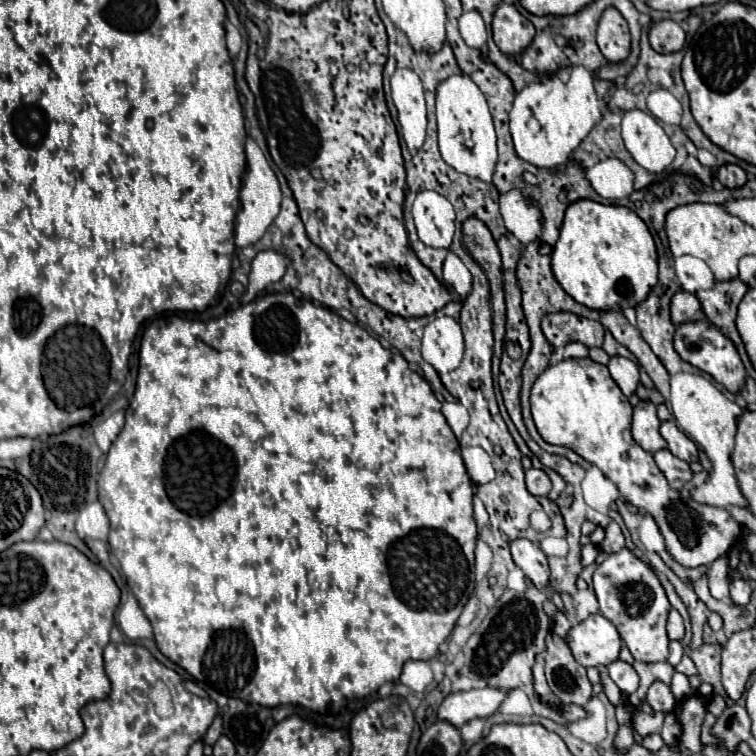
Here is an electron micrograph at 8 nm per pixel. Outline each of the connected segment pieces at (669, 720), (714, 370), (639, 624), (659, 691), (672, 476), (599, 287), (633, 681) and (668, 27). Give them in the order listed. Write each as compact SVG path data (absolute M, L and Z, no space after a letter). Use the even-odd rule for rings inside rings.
M665 716L663 728L661 728L661 738L665 740L667 746L677 744L677 732L681 734L681 726L679 726L679 730L677 730L677 718L675 718L675 716Z
M705 318L699 322L689 322L677 328L675 332L675 350L679 352L679 356L697 366L699 370L707 372L709 376L715 378L715 382L723 384L729 392L737 394L745 388L745 368L741 364L741 358L733 346L733 342L729 338L725 338L719 328L715 328L711 322L707 322Z
M623 548L617 554L609 554L597 566L593 574L593 590L599 602L599 612L613 622L635 660L647 664L667 660L669 638L665 632L665 622L671 606L651 566L647 566L633 552Z
M653 682L649 692L647 692L647 704L655 710L655 712L673 712L675 710L675 698L671 694L671 688L663 682Z
M659 450L655 454L655 462L657 462L657 466L661 468L661 472L665 474L665 478L669 482L673 482L673 480L687 482L693 476L689 464L683 462L683 460L679 460L677 456L671 456L671 452L667 452L667 450Z
M577 200L565 212L551 268L561 288L575 302L591 310L635 308L647 300L657 284L657 250L647 224L629 208Z
M615 660L615 662L611 662L611 664L607 666L607 670L609 670L611 680L619 686L621 692L631 694L631 692L637 690L639 676L637 676L637 672L633 670L633 666L629 666L627 662L623 662L623 660Z
M663 20L663 22L657 22L651 26L649 42L651 42L653 50L657 50L661 54L679 52L685 44L685 32L677 22Z

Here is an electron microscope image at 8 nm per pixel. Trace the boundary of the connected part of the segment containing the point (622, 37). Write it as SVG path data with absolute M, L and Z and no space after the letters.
M607 8L601 14L597 28L597 46L609 64L625 62L631 52L629 26L615 8Z

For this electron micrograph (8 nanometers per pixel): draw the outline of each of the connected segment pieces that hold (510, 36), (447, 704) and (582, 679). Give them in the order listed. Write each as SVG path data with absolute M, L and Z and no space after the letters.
M499 4L493 16L493 40L505 56L519 58L519 52L535 38L535 26L523 18L515 6Z
M491 686L449 694L439 706L439 720L447 720L461 728L469 720L489 718L499 710L499 704L503 704L505 696L507 692Z
M549 632L545 640L545 678L561 704L585 706L591 698L591 682L585 668L575 662L563 638Z

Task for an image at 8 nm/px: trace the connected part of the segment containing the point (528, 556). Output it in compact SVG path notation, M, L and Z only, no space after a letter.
M513 540L511 542L511 556L513 562L527 574L527 578L539 588L543 590L549 582L549 566L547 566L547 556L543 554L543 550L531 542L531 540Z

